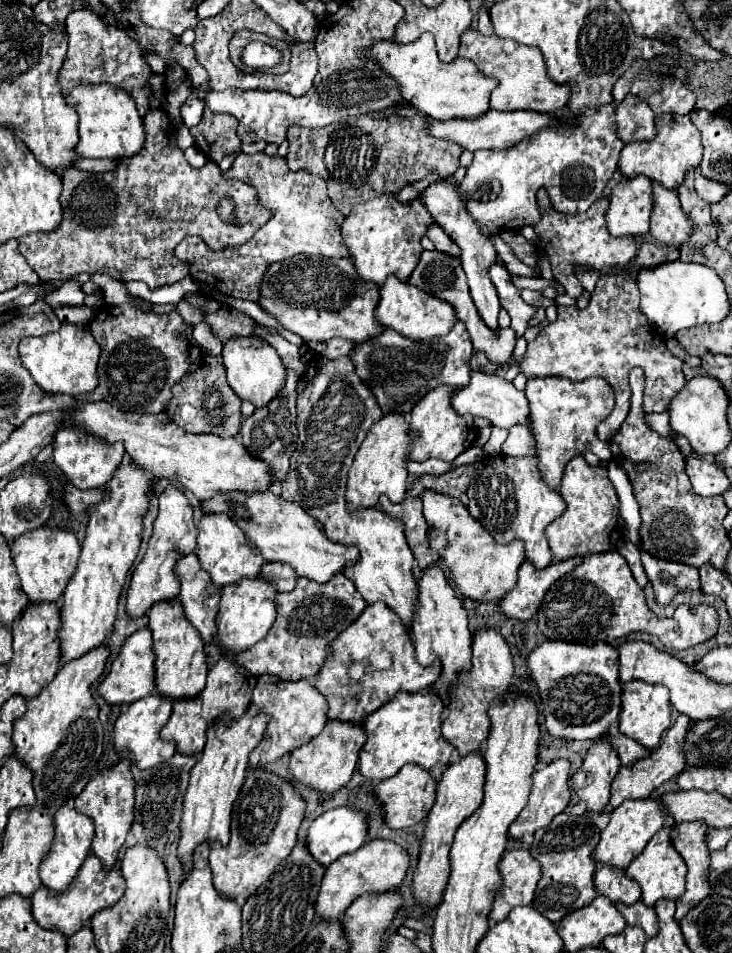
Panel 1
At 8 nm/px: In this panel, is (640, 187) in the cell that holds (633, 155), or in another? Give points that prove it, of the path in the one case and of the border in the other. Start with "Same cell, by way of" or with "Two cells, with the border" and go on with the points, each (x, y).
Two cells, with the border (624, 177), (634, 179), (636, 176), (644, 175), (645, 177), (648, 177), (651, 180)

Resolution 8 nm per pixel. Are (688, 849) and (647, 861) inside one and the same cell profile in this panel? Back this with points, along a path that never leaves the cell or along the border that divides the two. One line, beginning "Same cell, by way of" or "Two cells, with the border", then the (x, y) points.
Two cells, with the border (671, 823), (669, 835), (673, 847), (681, 855), (687, 866), (685, 892), (676, 902)

